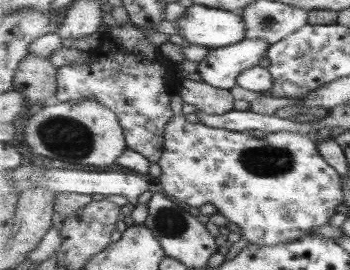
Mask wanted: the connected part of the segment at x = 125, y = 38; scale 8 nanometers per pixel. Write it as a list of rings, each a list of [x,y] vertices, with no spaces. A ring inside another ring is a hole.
[[[129,23],[121,24],[121,27],[113,27],[108,33],[104,33],[102,35],[101,44],[98,48],[93,49],[89,52],[90,57],[87,62],[83,65],[79,65],[79,62],[75,65],[68,65],[58,69],[58,91],[56,92],[55,101],[58,102],[71,102],[71,101],[80,101],[81,99],[89,99],[89,100],[98,100],[102,102],[107,108],[110,108],[117,114],[120,119],[121,126],[124,127],[126,142],[128,143],[128,148],[136,150],[139,154],[148,158],[150,162],[157,163],[161,157],[164,156],[164,144],[166,141],[165,138],[165,129],[169,121],[172,120],[173,110],[171,110],[171,102],[167,100],[167,98],[172,95],[177,95],[179,88],[179,80],[182,78],[181,74],[177,72],[177,62],[173,62],[173,58],[165,58],[161,51],[159,51],[159,46],[155,47],[155,45],[151,45],[149,40],[145,37],[145,32],[141,31],[141,28],[138,29],[138,26],[133,23],[133,25]]]

